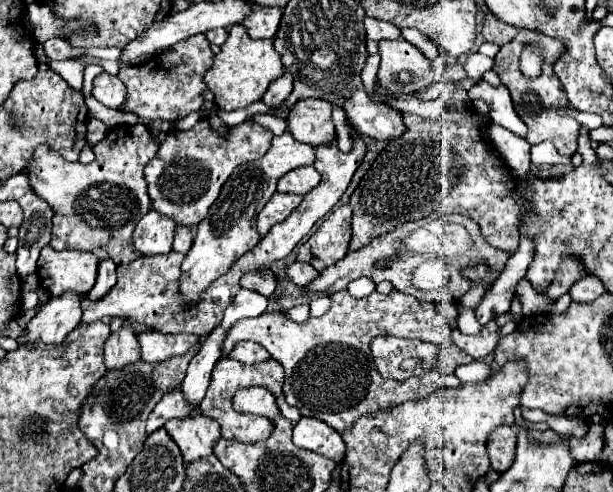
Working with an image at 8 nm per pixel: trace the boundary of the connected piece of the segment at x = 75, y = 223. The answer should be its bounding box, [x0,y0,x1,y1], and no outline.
[26,124,158,264]

